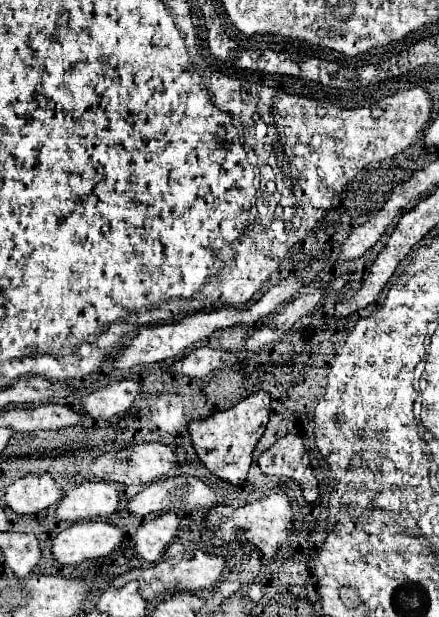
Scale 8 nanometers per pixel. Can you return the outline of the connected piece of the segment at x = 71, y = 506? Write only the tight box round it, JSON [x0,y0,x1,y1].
[57,482,121,522]

